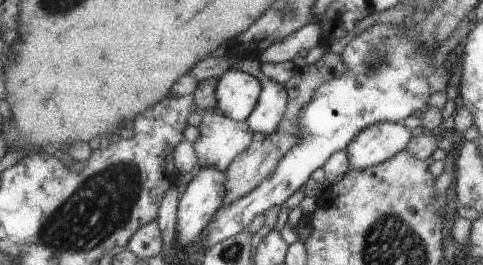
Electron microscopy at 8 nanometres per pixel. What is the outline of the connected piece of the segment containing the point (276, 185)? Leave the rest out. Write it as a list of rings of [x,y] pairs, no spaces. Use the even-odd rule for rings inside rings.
[[[380,24],[375,25],[371,27],[370,29],[367,29],[363,33],[363,37],[357,38],[355,37],[344,49],[342,52],[344,61],[346,62],[346,65],[348,66],[348,73],[346,75],[340,76],[339,78],[331,79],[330,81],[324,82],[320,87],[317,87],[317,90],[315,91],[315,94],[312,96],[312,99],[309,102],[306,102],[305,106],[303,107],[302,115],[300,116],[300,127],[301,127],[301,135],[299,137],[299,140],[295,143],[295,146],[291,147],[291,150],[285,154],[285,156],[279,161],[279,164],[277,165],[277,168],[275,169],[275,172],[271,175],[271,178],[268,178],[267,180],[264,180],[257,188],[254,188],[251,192],[248,192],[245,196],[239,197],[235,202],[232,202],[228,205],[223,205],[219,210],[211,217],[211,220],[207,223],[207,226],[203,228],[203,230],[200,232],[199,238],[197,242],[202,243],[202,247],[204,249],[211,248],[214,244],[217,244],[218,242],[221,242],[223,239],[234,237],[237,233],[240,233],[243,229],[247,228],[249,224],[251,224],[252,220],[255,218],[255,216],[265,212],[268,208],[271,208],[272,206],[275,206],[277,204],[283,205],[286,200],[299,188],[307,182],[307,179],[310,178],[311,172],[314,170],[317,170],[317,168],[321,168],[328,160],[330,155],[332,155],[334,152],[337,152],[338,150],[346,148],[347,144],[351,142],[361,132],[364,128],[367,128],[368,126],[371,126],[372,124],[382,123],[382,122],[388,122],[388,123],[400,123],[403,124],[404,120],[409,115],[416,115],[419,112],[422,112],[422,108],[425,110],[425,105],[428,104],[429,97],[432,94],[435,94],[437,91],[445,91],[447,87],[447,82],[449,82],[449,78],[451,76],[451,67],[452,67],[452,61],[454,59],[454,53],[452,53],[450,56],[451,58],[448,58],[439,68],[433,68],[431,66],[431,55],[435,53],[436,49],[430,49],[427,51],[426,49],[423,49],[422,47],[419,47],[416,44],[416,41],[414,40],[414,37],[411,35],[411,38],[413,38],[413,41],[410,43],[406,43],[402,47],[403,42],[403,33],[397,32],[397,26],[389,26],[389,24]],[[372,53],[381,53],[384,54],[384,62],[381,62],[381,68],[376,67],[371,61],[370,57],[372,56]]]

